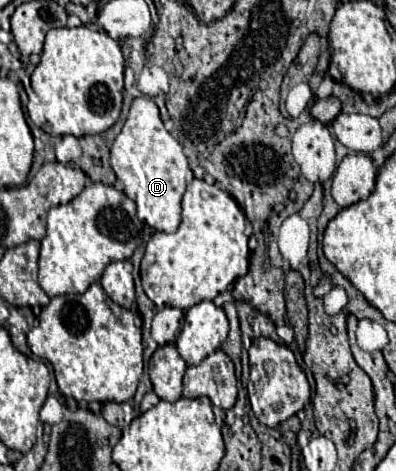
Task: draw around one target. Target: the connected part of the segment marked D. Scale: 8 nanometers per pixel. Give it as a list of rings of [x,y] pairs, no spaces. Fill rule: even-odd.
[[[137,97],[129,117],[111,145],[111,167],[125,187],[125,195],[137,205],[137,217],[149,227],[173,233],[181,223],[181,199],[187,183],[193,181],[187,157],[179,141],[165,129],[159,107],[149,97]]]

